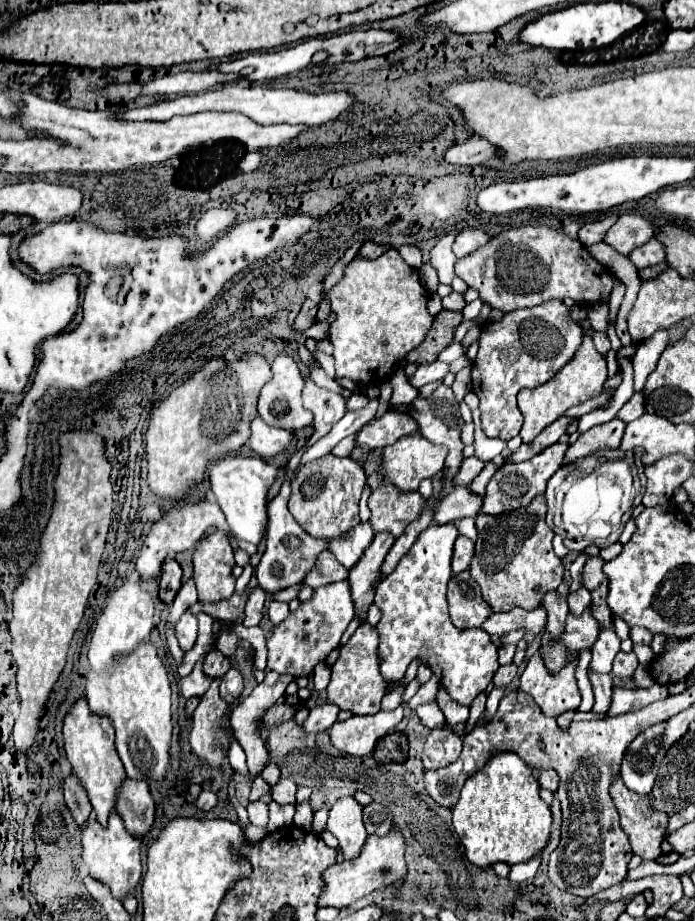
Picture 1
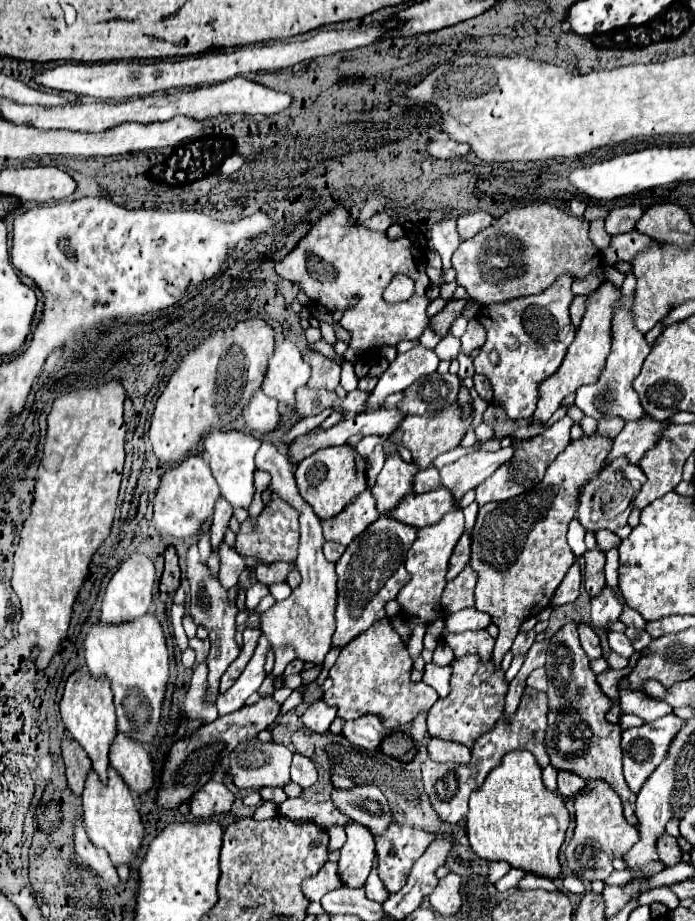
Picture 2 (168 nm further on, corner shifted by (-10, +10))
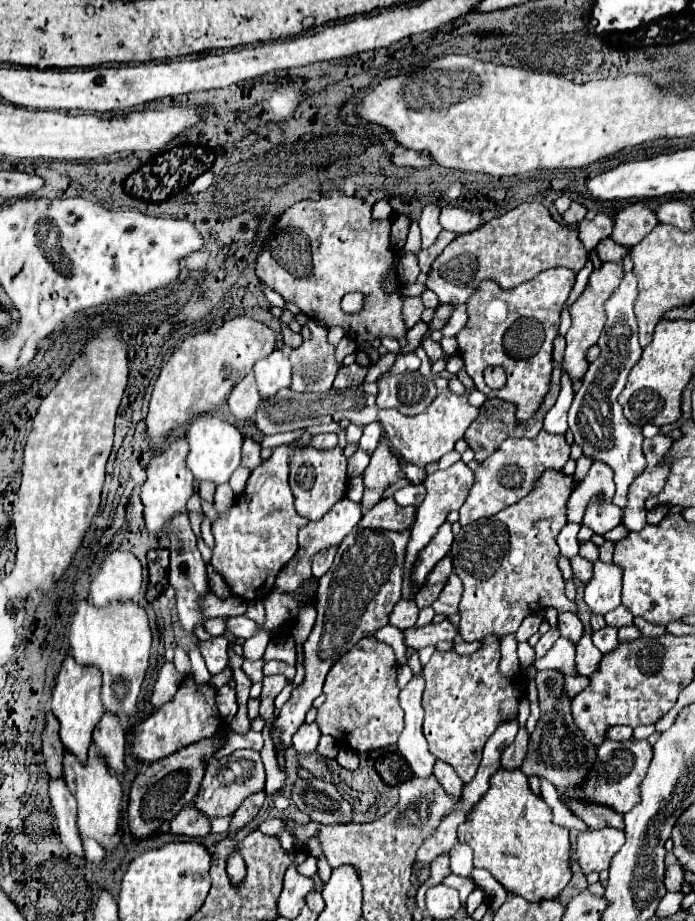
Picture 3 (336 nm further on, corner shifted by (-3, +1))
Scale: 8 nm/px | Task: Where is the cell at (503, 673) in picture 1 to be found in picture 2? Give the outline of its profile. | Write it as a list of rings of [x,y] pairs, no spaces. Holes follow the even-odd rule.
[[[530,630],[530,632],[520,632],[518,636],[516,636],[516,640],[514,640],[514,644],[512,644],[512,656],[526,656],[528,654],[528,650],[530,650],[530,646],[534,644],[534,636],[536,636],[536,632],[534,630]]]

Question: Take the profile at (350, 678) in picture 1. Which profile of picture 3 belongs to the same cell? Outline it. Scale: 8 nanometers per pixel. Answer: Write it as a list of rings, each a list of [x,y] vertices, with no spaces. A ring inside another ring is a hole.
[[[365,637],[351,651],[347,651],[335,665],[329,669],[325,685],[325,703],[319,707],[317,725],[323,735],[331,735],[339,745],[353,749],[355,753],[367,753],[373,749],[383,749],[395,745],[399,733],[403,731],[403,709],[399,705],[399,687],[397,687],[397,661],[393,649],[387,643],[377,641],[375,637]]]

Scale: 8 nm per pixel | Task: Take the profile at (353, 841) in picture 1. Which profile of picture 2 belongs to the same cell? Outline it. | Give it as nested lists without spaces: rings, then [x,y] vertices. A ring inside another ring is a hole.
[[[350,820],[346,826],[346,844],[340,850],[338,874],[348,888],[364,886],[374,858],[374,836],[370,828]]]

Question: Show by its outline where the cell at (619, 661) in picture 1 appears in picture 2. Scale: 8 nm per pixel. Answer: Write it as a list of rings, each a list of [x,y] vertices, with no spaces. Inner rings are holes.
[[[610,632],[608,634],[608,644],[616,654],[620,654],[624,658],[630,658],[634,654],[634,648],[630,646],[630,640],[624,636],[624,632]]]

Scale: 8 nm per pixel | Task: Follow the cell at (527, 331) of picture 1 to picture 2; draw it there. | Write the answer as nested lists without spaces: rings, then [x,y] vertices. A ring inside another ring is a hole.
[[[560,276],[548,290],[538,296],[518,298],[502,304],[486,304],[476,316],[486,326],[488,338],[482,346],[482,354],[474,358],[474,368],[478,374],[484,374],[492,382],[494,402],[504,408],[510,420],[522,420],[534,414],[538,382],[558,370],[568,346],[576,336],[576,328],[572,326],[568,312],[574,298],[570,286],[572,278]],[[490,350],[498,352],[498,364],[488,360]]]

